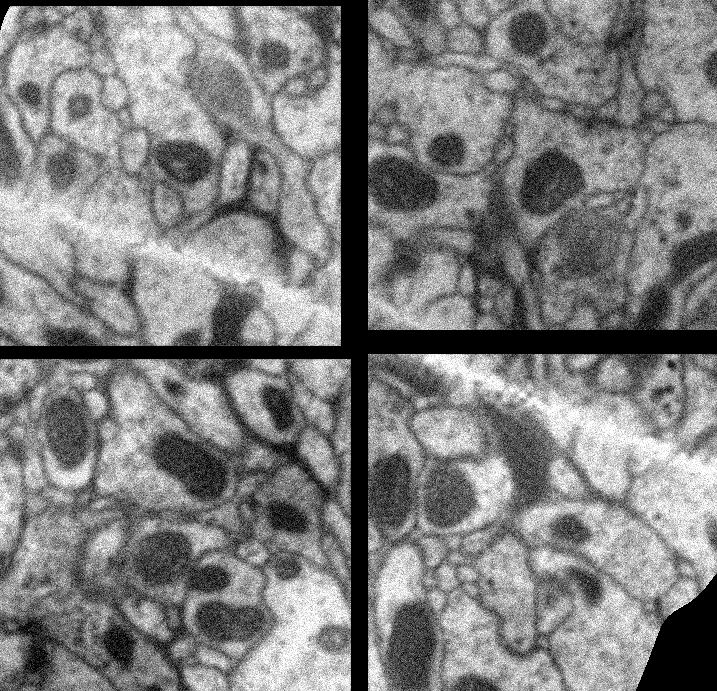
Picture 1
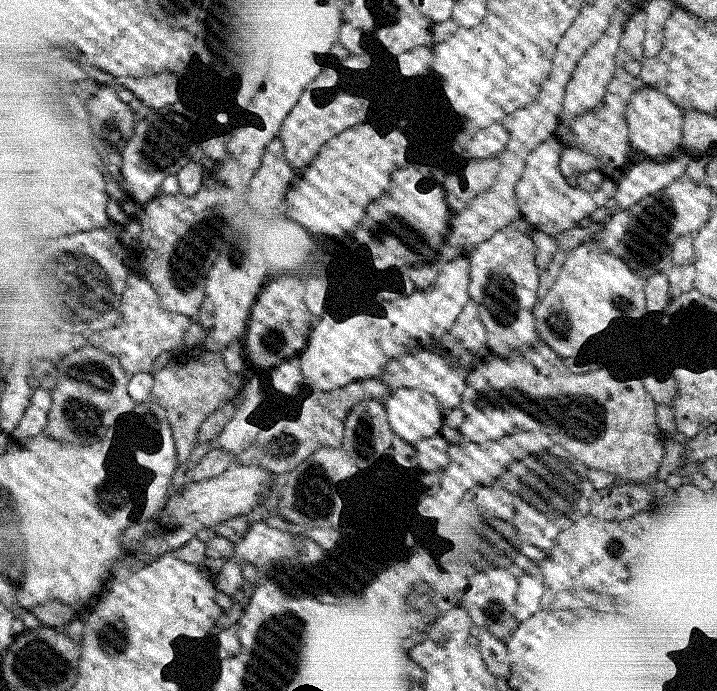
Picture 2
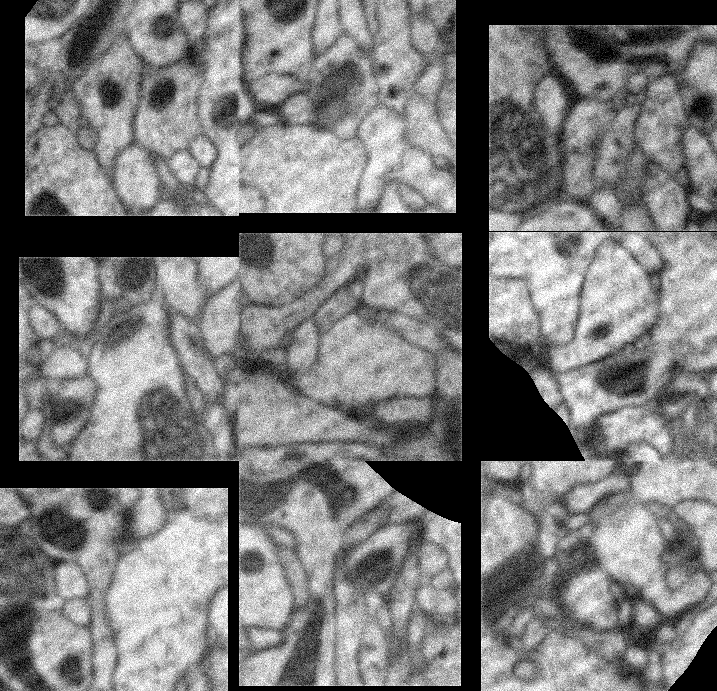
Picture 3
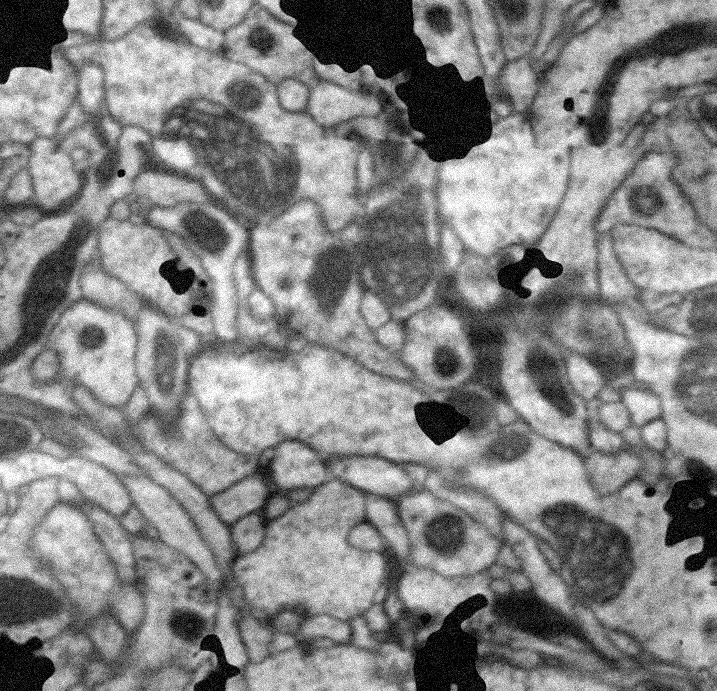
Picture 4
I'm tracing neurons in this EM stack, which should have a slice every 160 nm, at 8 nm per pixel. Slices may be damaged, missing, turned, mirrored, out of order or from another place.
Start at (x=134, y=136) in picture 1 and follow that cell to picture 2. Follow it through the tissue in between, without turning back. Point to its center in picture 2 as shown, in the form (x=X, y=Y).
(x=410, y=64)

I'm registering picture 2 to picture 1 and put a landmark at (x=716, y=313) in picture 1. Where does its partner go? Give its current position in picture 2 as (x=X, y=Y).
(x=551, y=626)

